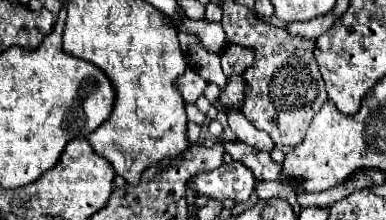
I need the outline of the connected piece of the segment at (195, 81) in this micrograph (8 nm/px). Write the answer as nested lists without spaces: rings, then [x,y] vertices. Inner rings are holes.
[[[188,68],[188,70],[186,70],[186,74],[178,78],[178,82],[176,82],[176,84],[178,84],[180,92],[182,92],[184,102],[194,104],[194,102],[198,100],[198,96],[204,92],[206,80],[204,80],[204,78],[202,78],[202,76],[200,76],[196,70]]]

